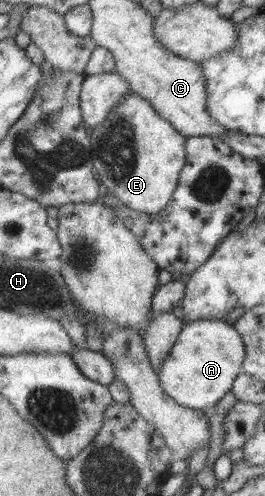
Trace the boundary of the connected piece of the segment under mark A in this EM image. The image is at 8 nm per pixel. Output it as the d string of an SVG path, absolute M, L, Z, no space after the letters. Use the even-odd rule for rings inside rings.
M195 320L184 323L175 344L156 372L167 397L183 408L207 413L227 392L242 372L245 347L233 324L222 320Z

